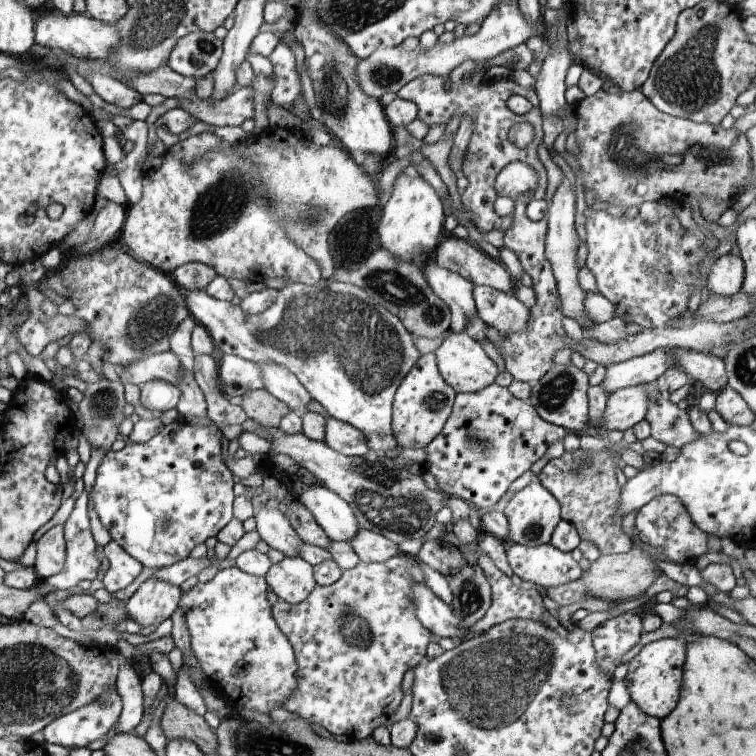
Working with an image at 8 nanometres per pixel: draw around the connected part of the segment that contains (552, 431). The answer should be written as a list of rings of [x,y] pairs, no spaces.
[[[494,382],[480,392],[455,395],[452,412],[440,434],[425,446],[426,470],[434,474],[447,498],[461,498],[485,511],[492,509],[508,486],[531,470],[534,462],[548,452],[548,446],[562,436],[562,427],[542,420],[533,405]]]

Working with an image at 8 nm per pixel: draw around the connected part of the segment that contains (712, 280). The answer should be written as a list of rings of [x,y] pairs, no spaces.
[[[728,252],[718,258],[708,273],[707,288],[716,296],[732,296],[742,290],[745,264],[741,255]]]

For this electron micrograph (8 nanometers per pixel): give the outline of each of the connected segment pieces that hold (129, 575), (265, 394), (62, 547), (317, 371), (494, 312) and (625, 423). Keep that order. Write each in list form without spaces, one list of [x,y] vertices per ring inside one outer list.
[[[110,541],[103,547],[104,556],[108,558],[108,570],[102,578],[105,589],[114,593],[122,588],[126,588],[128,584],[132,584],[142,572],[142,564],[134,557],[130,556],[122,548],[116,544],[116,541]]]
[[[266,389],[247,390],[242,395],[241,407],[247,418],[252,418],[264,427],[279,428],[281,420],[291,411],[289,405],[284,404],[273,393]]]
[[[57,524],[36,541],[37,556],[33,567],[41,580],[52,579],[64,568],[64,552],[68,552],[68,542],[64,542],[62,527],[62,524]]]
[[[333,280],[329,283],[332,286],[324,290],[316,290],[316,286],[302,286],[302,283],[288,285],[278,291],[276,302],[266,312],[256,316],[246,316],[240,305],[215,299],[205,290],[187,291],[186,300],[189,312],[211,335],[218,355],[236,355],[260,364],[275,362],[278,366],[290,368],[312,394],[313,400],[331,417],[362,430],[370,449],[379,454],[388,450],[393,452],[399,449],[393,432],[393,403],[397,388],[422,355],[413,342],[414,335],[405,328],[404,322],[376,304],[363,288]]]
[[[474,285],[473,298],[478,316],[501,334],[524,332],[528,328],[530,309],[514,293],[486,285]]]
[[[654,383],[647,384],[647,386],[642,384],[635,387],[622,388],[610,394],[607,398],[606,408],[602,412],[602,422],[604,422],[604,428],[606,428],[607,432],[610,430],[624,431],[644,420],[649,412],[650,400],[657,398],[652,396],[651,390],[654,386]]]

